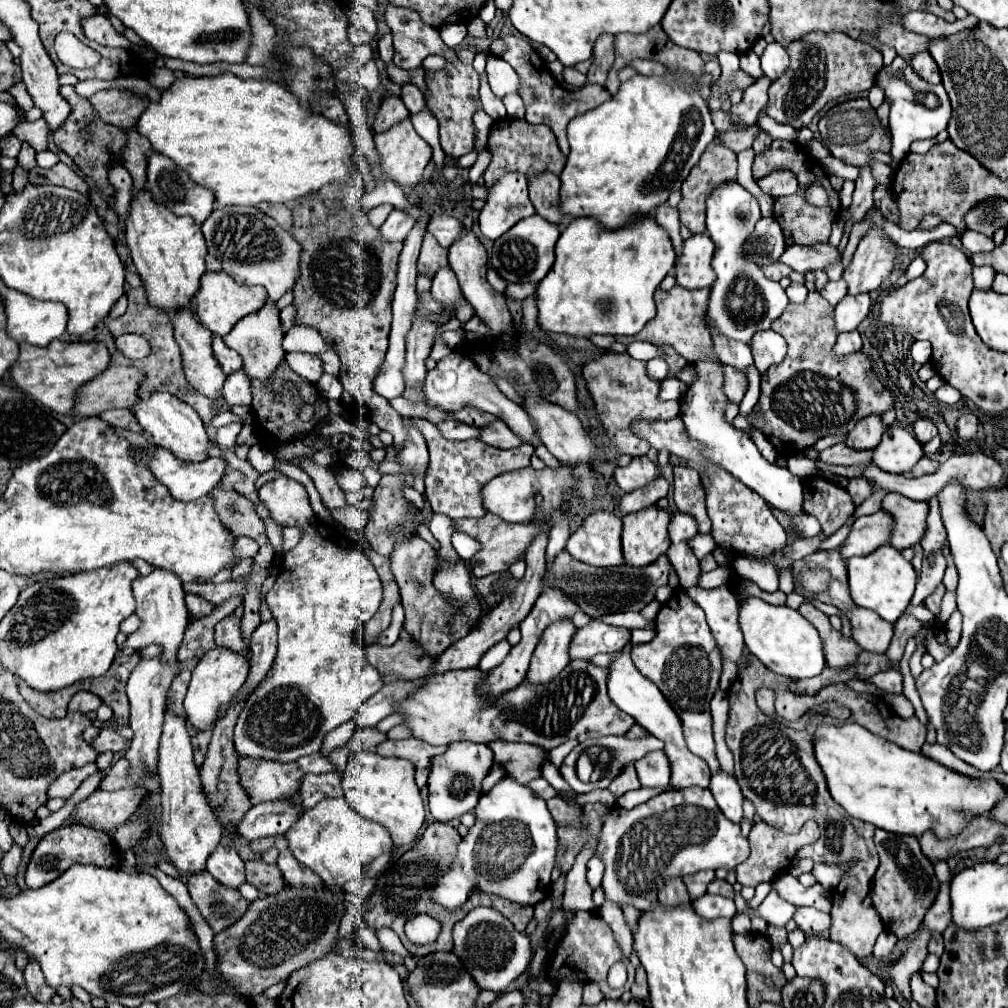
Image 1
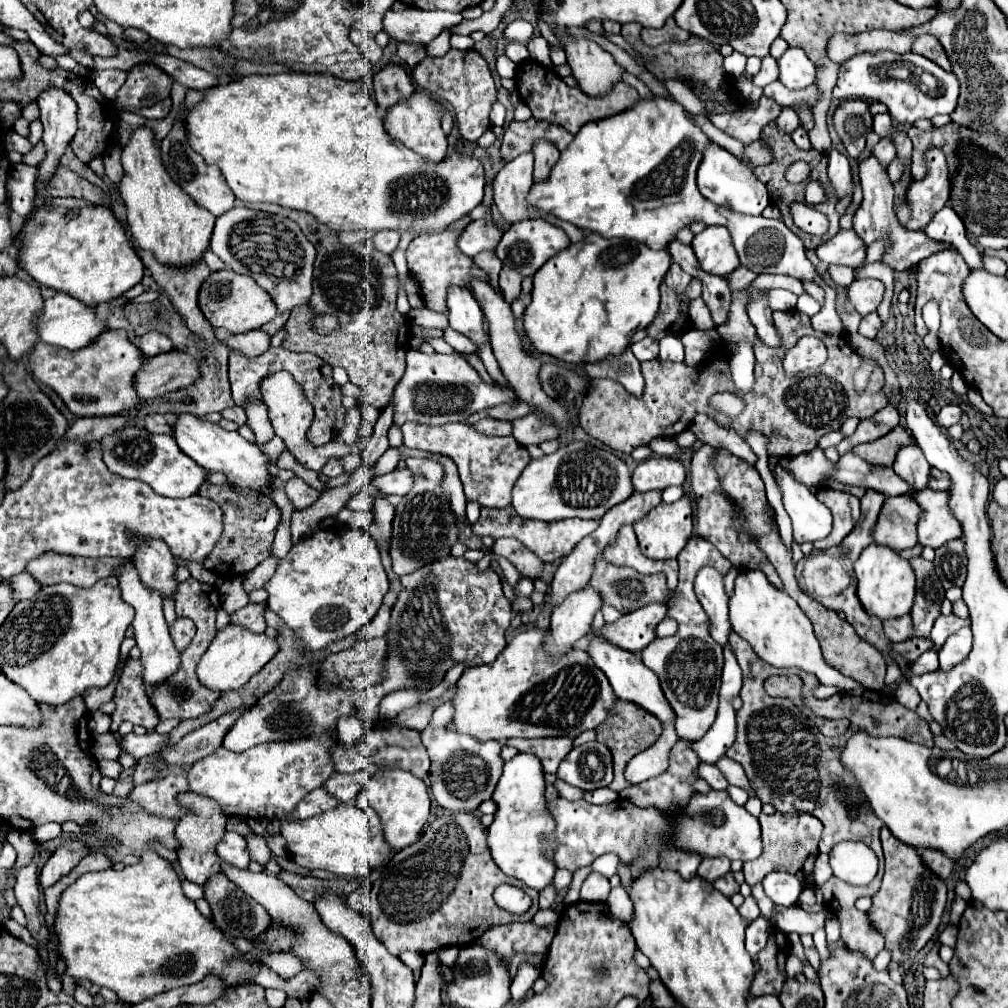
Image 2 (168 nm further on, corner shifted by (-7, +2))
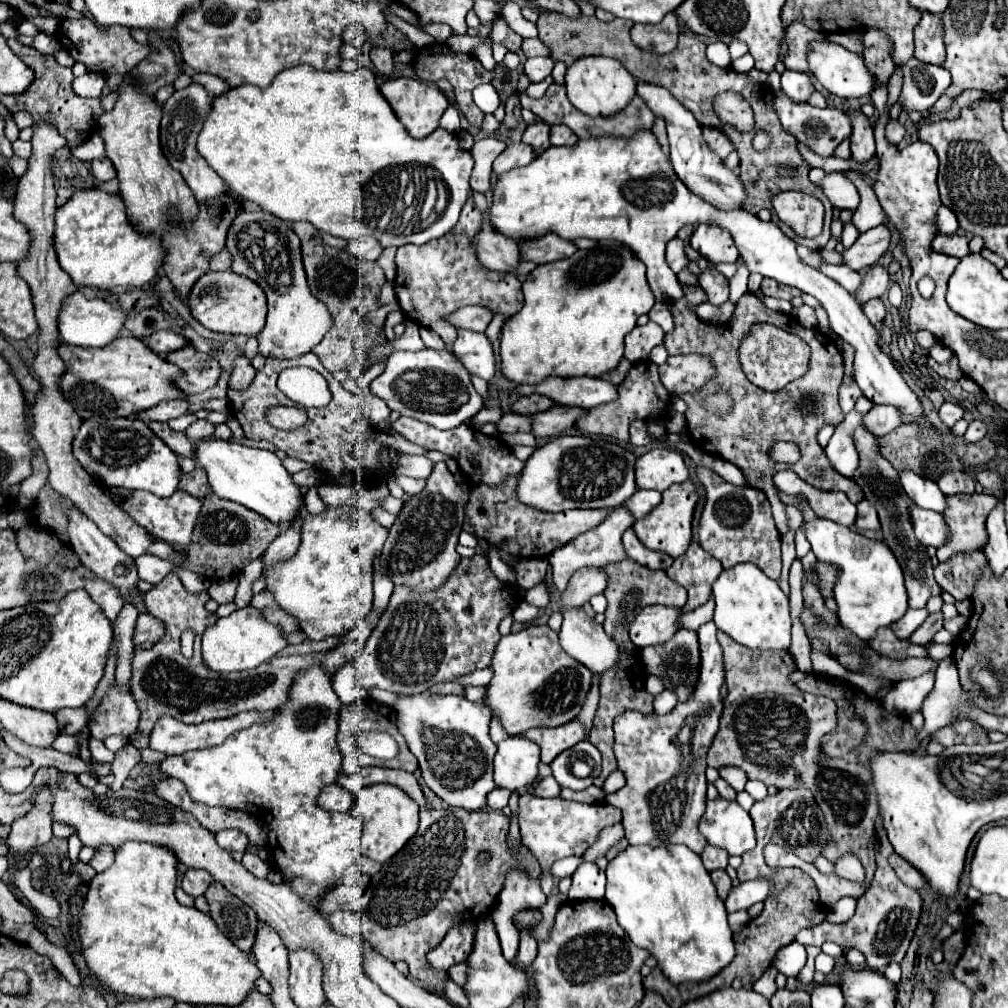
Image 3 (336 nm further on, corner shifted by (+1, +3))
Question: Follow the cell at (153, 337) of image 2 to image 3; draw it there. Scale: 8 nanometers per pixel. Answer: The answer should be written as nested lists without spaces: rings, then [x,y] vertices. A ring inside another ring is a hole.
[[[159,330],[159,332],[155,332],[155,334],[149,338],[149,342],[147,342],[147,346],[149,346],[153,352],[157,352],[159,356],[163,356],[163,358],[165,358],[167,354],[183,348],[185,344],[187,344],[187,340],[185,340],[183,336],[179,336],[177,332],[173,332],[173,330]]]

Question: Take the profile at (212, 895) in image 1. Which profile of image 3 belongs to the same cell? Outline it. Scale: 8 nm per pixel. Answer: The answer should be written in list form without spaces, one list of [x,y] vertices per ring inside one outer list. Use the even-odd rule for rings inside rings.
[[[211,884],[211,888],[205,892],[205,898],[211,906],[211,918],[219,926],[227,938],[245,950],[245,942],[255,940],[255,930],[257,930],[257,914],[247,908],[237,896],[231,896],[227,888],[221,884]]]

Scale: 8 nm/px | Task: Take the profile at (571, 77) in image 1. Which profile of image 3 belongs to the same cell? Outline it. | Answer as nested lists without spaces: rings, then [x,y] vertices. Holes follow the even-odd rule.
[[[529,58],[523,66],[523,72],[531,82],[541,82],[545,80],[553,70],[553,60],[551,58]]]

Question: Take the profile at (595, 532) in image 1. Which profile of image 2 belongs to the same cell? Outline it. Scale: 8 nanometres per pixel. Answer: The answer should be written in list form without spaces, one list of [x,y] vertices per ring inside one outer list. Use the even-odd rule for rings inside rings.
[[[623,525],[617,533],[617,539],[607,545],[601,553],[601,559],[619,565],[619,567],[631,567],[637,569],[643,575],[653,575],[653,573],[665,573],[667,575],[667,587],[673,591],[678,585],[679,565],[677,559],[667,559],[667,561],[653,561],[643,557],[637,545],[637,537],[633,533],[631,525]]]

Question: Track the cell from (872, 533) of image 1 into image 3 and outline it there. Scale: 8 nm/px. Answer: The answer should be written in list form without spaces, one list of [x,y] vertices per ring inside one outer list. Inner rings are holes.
[[[913,506],[911,508],[911,520],[913,520],[913,526],[915,526],[917,540],[921,544],[939,548],[939,546],[943,546],[947,542],[949,528],[945,524],[943,514],[937,514],[937,512]]]

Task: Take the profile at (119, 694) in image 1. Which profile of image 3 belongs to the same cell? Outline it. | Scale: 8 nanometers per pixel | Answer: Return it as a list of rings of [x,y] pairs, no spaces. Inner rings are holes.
[[[117,684],[111,686],[111,692],[107,694],[107,700],[97,707],[95,714],[88,722],[93,738],[105,740],[111,734],[131,736],[133,730],[139,724],[139,708],[129,692],[123,692],[117,688]]]

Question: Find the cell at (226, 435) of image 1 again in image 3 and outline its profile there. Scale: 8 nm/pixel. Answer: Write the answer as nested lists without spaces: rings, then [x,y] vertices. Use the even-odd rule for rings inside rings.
[[[197,420],[197,422],[193,422],[193,424],[185,430],[185,434],[187,434],[189,440],[195,440],[195,442],[197,442],[197,440],[203,440],[203,438],[211,436],[213,430],[215,430],[215,426],[209,424],[207,420]]]

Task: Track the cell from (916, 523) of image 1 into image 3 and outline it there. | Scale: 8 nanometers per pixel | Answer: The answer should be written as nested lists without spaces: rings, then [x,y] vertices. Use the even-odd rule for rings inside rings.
[[[955,494],[947,496],[947,512],[943,514],[951,536],[943,548],[937,548],[939,562],[947,562],[955,554],[981,550],[987,546],[989,534],[985,520],[997,506],[997,498],[989,494]]]

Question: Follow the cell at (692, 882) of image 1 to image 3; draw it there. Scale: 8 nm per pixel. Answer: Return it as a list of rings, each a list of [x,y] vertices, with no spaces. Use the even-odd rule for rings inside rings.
[[[707,846],[701,852],[701,860],[709,872],[717,870],[717,868],[727,868],[727,858],[729,858],[729,854],[717,846]]]

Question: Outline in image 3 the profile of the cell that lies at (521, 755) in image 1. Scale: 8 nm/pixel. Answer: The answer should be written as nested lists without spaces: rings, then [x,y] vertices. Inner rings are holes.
[[[575,718],[555,728],[531,728],[525,738],[541,746],[541,762],[551,764],[563,750],[575,746],[585,738],[585,726]]]

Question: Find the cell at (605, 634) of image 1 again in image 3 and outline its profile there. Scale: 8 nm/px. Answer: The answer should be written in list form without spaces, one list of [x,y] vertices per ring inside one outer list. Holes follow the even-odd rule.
[[[647,606],[629,626],[629,636],[637,648],[665,644],[681,628],[681,608],[675,606]]]

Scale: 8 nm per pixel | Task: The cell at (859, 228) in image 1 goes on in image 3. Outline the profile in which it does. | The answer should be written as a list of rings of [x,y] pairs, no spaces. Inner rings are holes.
[[[797,246],[797,254],[799,254],[799,258],[801,258],[805,264],[809,264],[809,266],[813,266],[813,268],[817,268],[817,266],[823,264],[823,258],[821,258],[821,254],[819,254],[817,250],[809,250],[809,248],[805,248],[805,246]]]

